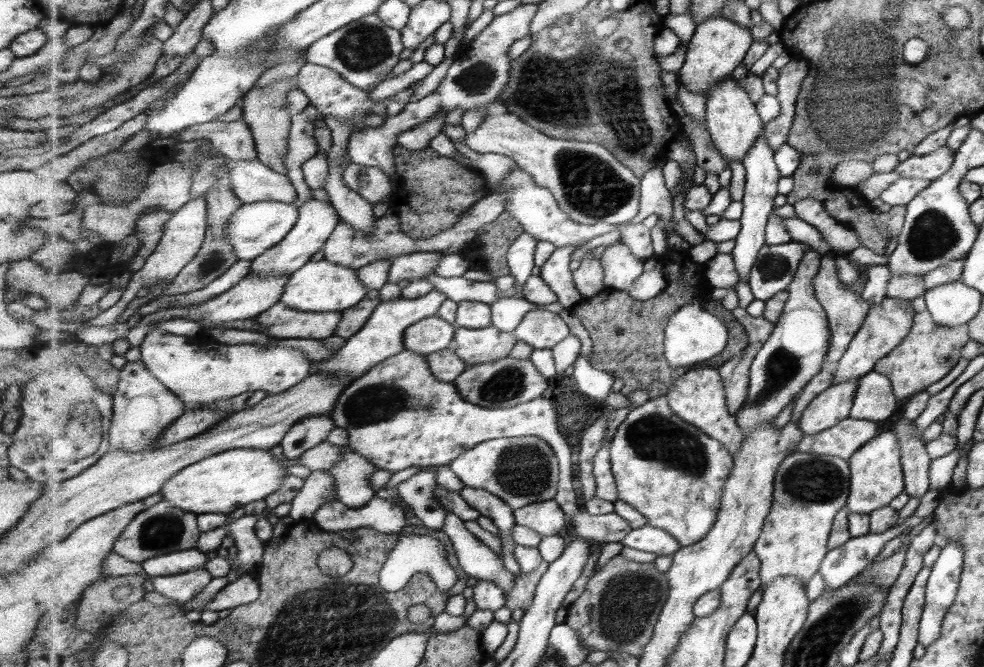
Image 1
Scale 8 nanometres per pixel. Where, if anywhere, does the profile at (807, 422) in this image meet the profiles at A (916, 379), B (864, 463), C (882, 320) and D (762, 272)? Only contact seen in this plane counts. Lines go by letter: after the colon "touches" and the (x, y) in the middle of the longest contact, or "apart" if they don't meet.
A: apart
B: apart
C: touches (845, 380)
D: apart

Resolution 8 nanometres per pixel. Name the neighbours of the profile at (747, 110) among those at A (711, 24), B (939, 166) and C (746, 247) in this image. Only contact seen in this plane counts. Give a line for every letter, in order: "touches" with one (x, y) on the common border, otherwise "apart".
A: touches (717, 84)
B: apart
C: touches (753, 146)

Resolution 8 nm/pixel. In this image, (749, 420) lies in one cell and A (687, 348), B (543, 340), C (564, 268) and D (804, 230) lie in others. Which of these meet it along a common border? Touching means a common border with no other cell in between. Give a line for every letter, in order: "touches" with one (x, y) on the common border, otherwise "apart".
A: apart
B: apart
C: apart
D: touches (816, 251)

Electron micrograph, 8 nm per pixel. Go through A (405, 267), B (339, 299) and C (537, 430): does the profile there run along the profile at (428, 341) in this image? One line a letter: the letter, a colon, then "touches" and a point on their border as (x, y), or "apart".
A: apart
B: apart
C: touches (415, 351)

